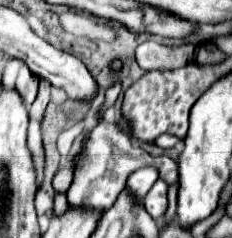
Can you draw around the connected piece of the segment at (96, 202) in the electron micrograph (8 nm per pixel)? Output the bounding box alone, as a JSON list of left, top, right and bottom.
[67,120,177,210]

